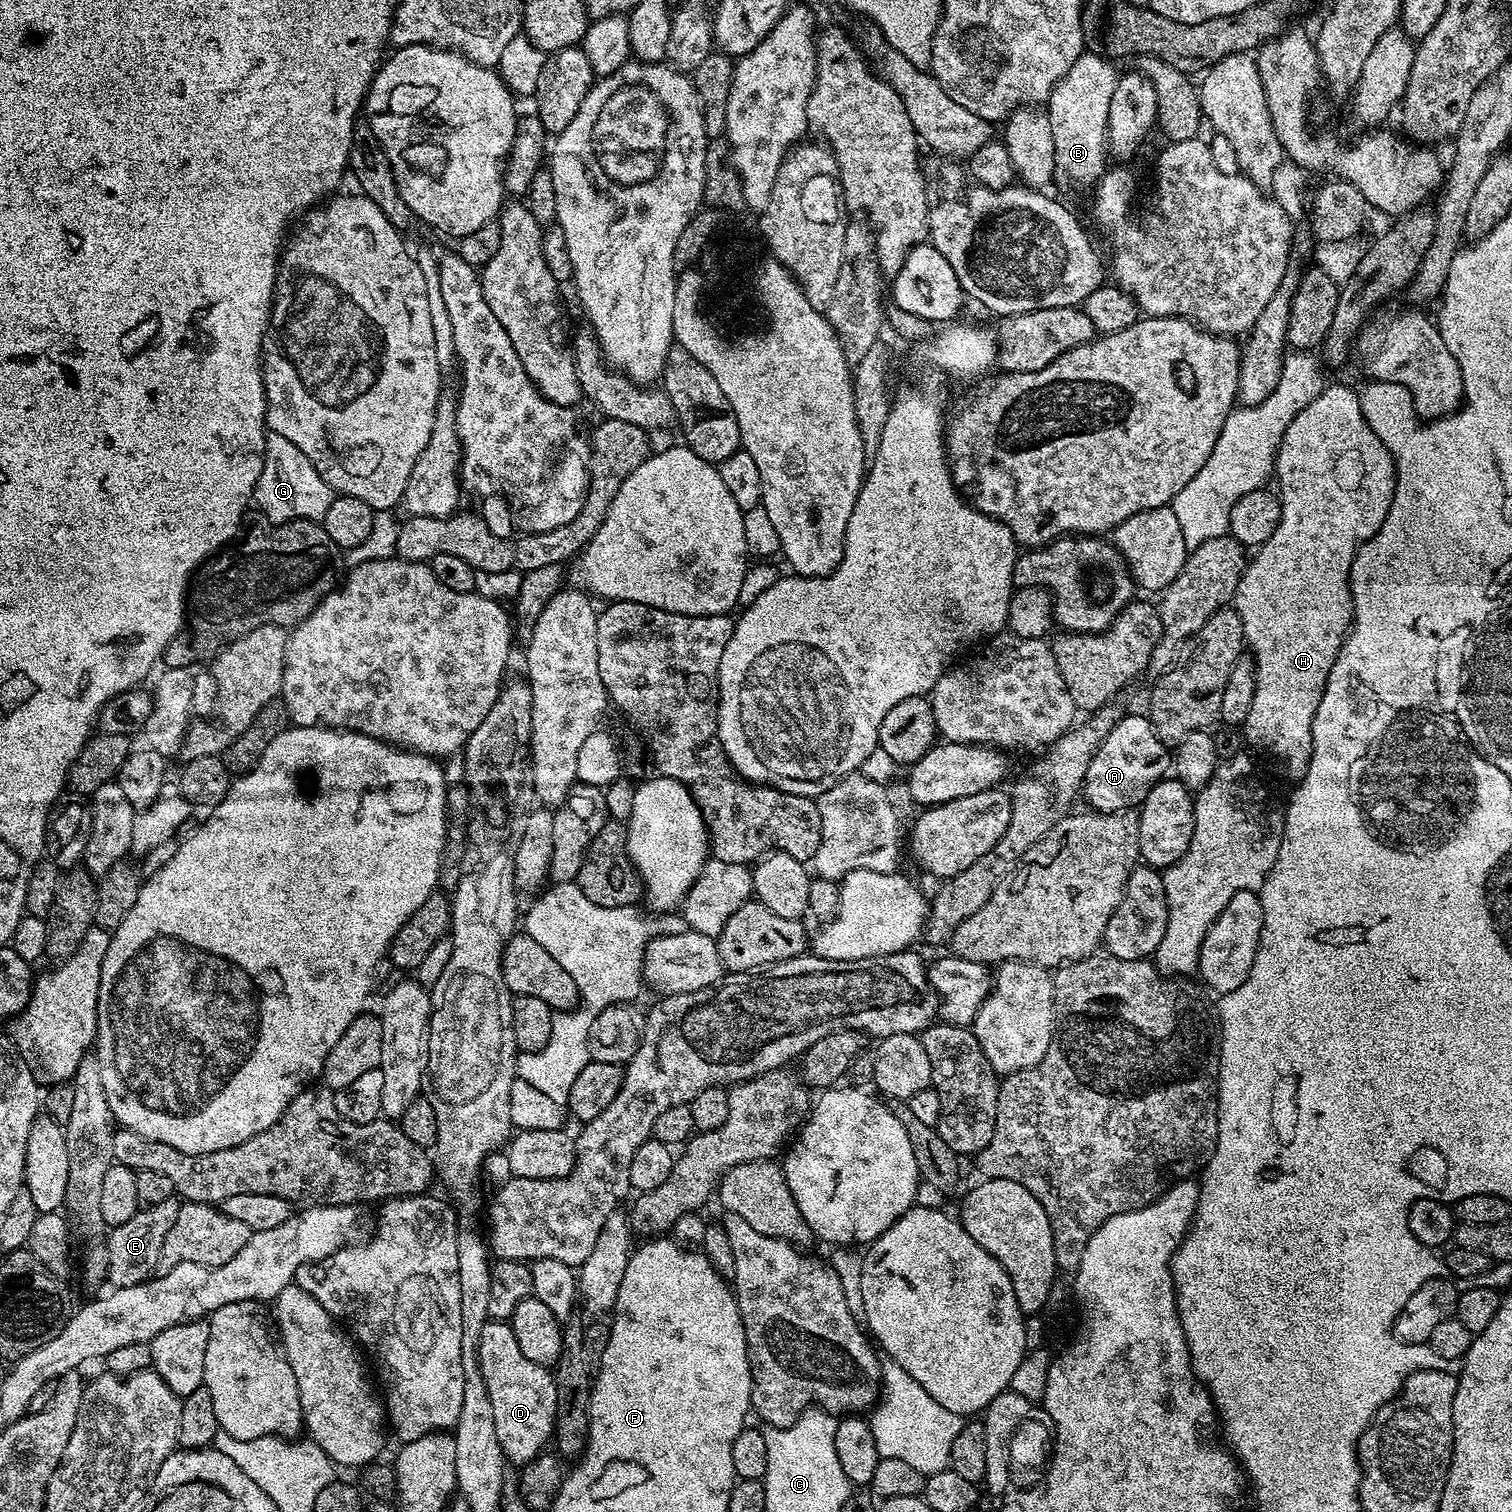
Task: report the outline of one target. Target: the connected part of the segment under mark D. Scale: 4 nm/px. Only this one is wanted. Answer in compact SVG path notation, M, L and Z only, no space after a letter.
M489 1319L478 1342L480 1373L494 1405L494 1426L509 1465L525 1466L549 1447L556 1430L556 1382L553 1373L530 1362L514 1338L511 1323Z

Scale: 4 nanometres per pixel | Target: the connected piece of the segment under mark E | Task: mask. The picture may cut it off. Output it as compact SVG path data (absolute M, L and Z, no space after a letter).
M173 1198L166 1202L158 1202L158 1206L140 1208L134 1214L134 1218L130 1218L130 1222L122 1222L122 1226L113 1228L107 1233L108 1280L113 1285L141 1284L157 1271L166 1234L170 1234L170 1226L174 1226L174 1218L178 1218L180 1205L181 1201Z

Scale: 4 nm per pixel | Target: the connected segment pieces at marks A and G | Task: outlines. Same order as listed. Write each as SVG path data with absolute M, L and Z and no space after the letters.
M1136 714L1123 715L1119 722L1115 724L1114 729L1110 730L1110 734L1106 736L1102 746L1095 752L1094 758L1091 759L1084 787L1085 795L1087 796L1088 794L1088 800L1091 804L1089 807L1093 811L1103 814L1122 811L1125 808L1135 809L1139 807L1143 803L1146 794L1150 792L1160 779L1167 775L1166 770L1168 768L1169 771L1171 767L1170 750L1169 748L1167 750L1163 743L1165 744L1165 741L1161 738L1149 717L1145 715L1142 717Z
M268 432L264 438L264 465L256 482L254 504L264 511L265 521L273 525L288 524L292 520L323 521L330 502L334 499L332 488L314 470L310 458L282 438L282 434Z

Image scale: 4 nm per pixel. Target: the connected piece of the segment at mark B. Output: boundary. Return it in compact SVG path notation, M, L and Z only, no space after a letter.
M1085 51L1072 63L1070 70L1056 83L1048 95L1046 111L1054 143L1055 173L1068 180L1095 183L1106 169L1108 157L1106 126L1110 98L1118 79L1111 59Z

